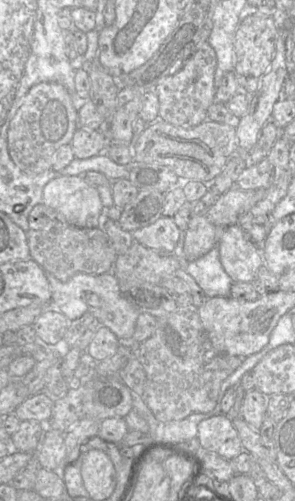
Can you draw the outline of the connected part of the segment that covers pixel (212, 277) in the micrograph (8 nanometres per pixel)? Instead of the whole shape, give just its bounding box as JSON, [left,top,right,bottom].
[173,231,233,298]

